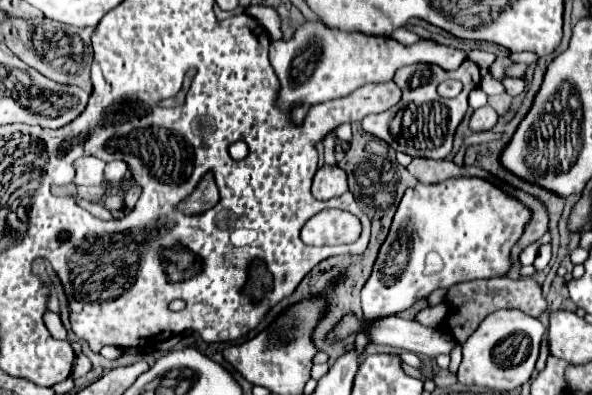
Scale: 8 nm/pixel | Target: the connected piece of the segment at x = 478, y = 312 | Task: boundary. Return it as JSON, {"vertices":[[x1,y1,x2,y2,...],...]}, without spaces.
{"vertices":[[503,277,503,279,479,279,479,281,471,281,471,283,459,283,449,289,447,301,453,307,447,315,449,331,457,343,465,343,467,337,479,327,479,323,493,311,519,309,531,317,539,317,545,311,545,297,541,293,541,287,531,277,517,279,517,281]]}

